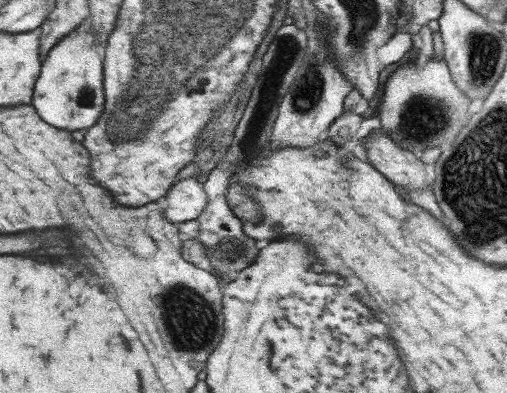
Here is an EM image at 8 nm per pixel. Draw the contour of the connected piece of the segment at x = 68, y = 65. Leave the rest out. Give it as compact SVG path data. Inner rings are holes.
M78 30L64 38L45 59L42 76L38 79L34 106L38 106L42 118L52 126L64 130L84 130L98 124L106 106L104 90L104 56L100 54L100 38L94 38L96 46L86 46L90 32Z

